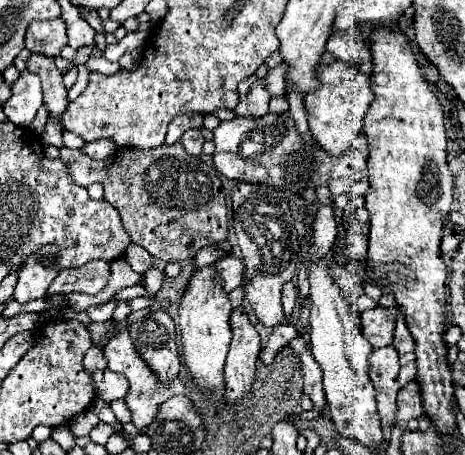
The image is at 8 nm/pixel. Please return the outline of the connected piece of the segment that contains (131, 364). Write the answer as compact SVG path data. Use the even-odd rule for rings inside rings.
M119 301L117 307L113 313L113 318L115 321L120 324L118 328L118 332L116 332L116 336L104 346L104 358L106 358L106 364L108 364L108 370L112 370L112 372L122 372L126 378L128 378L128 382L130 382L130 394L128 394L128 398L126 398L126 404L128 404L128 408L130 408L130 412L132 412L132 422L140 428L140 430L144 430L150 422L152 422L152 418L156 416L156 410L158 410L158 404L160 402L164 402L164 400L168 400L170 396L176 396L176 394L190 394L194 388L192 388L192 380L186 376L186 386L184 386L184 382L180 380L180 378L176 378L176 382L172 382L170 386L168 384L162 384L162 382L156 382L156 376L148 370L148 366L144 366L144 362L142 362L142 358L136 354L136 350L132 348L132 340L130 340L130 336L128 336L128 326L126 322L126 318L131 313L132 309L130 308L127 301Z

